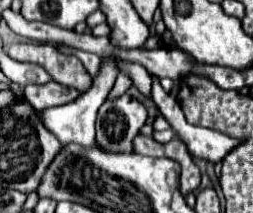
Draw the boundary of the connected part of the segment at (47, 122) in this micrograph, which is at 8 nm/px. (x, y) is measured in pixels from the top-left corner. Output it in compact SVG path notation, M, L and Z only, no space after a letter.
M103 57L103 69L101 73L93 79L93 85L89 91L81 93L79 99L63 105L63 107L51 107L51 109L43 109L43 111L37 111L37 117L41 119L43 127L49 129L59 141L61 145L81 145L81 147L95 147L95 117L97 117L97 111L99 107L105 103L105 97L109 93L109 89L113 87L113 81L117 77L117 69L115 69L115 61L111 61L111 57Z

